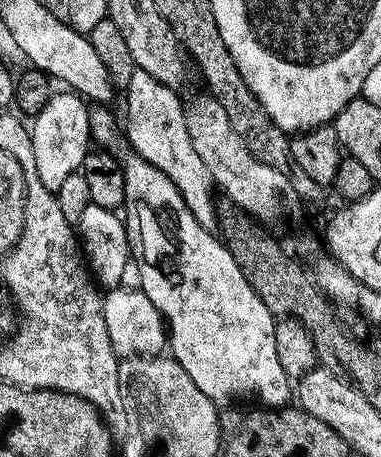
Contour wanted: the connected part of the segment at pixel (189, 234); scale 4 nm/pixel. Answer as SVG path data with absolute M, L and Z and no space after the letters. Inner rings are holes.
M126 151L126 154L121 154L120 164L124 175L124 195L126 196L124 202L126 238L130 241L132 257L140 267L140 279L142 280L140 288L143 293L148 295L148 299L152 299L152 303L160 310L162 319L166 322L169 356L177 361L180 367L184 367L184 371L188 371L188 379L192 379L192 383L196 383L196 387L200 387L200 391L204 391L204 395L208 395L208 399L212 399L214 404L219 407L238 403L241 397L255 397L259 401L257 404L267 410L289 406L292 401L292 381L291 378L284 375L284 367L280 367L280 359L276 356L276 331L274 330L276 318L273 313L268 311L268 307L264 307L264 303L256 295L256 291L252 291L248 279L244 279L236 259L230 254L230 250L215 234L206 231L193 218L176 186L152 164L142 160L133 151Z

